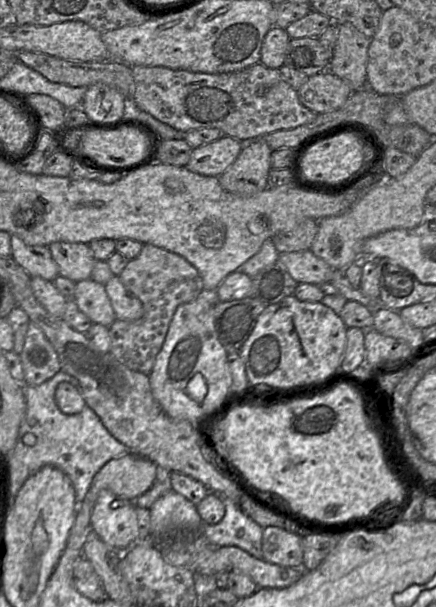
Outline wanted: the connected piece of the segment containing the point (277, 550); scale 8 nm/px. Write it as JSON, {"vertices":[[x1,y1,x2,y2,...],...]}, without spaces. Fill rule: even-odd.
{"vertices":[[266,527,262,536,263,559,283,567,302,568,303,538,282,528]]}

